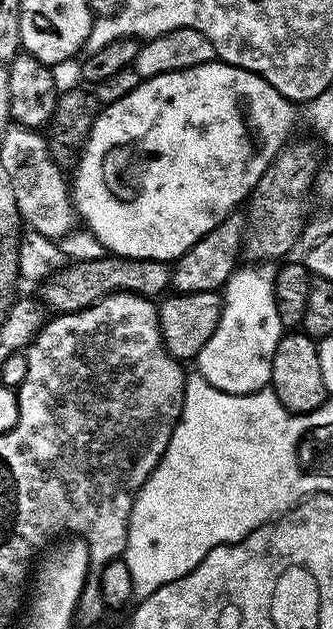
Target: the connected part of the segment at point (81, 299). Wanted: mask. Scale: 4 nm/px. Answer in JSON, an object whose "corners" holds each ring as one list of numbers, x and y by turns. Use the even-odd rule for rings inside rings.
{"corners":[[106,253,100,259,74,261,55,271,41,284,40,299,54,313,83,311,96,305,104,297,121,291,133,295,162,297,167,294,171,283,172,267,169,262,160,259,120,259,116,255]]}

